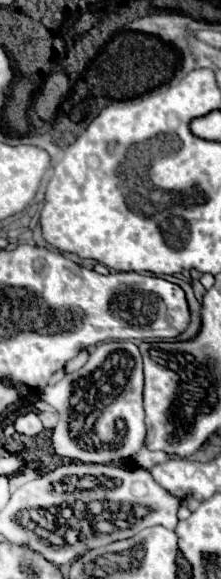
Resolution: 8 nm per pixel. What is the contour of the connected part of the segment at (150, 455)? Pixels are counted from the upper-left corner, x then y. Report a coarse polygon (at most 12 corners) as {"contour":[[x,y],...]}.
{"contour":[[143,447],[137,453],[137,465],[151,469],[169,459],[167,453],[149,451]]}

